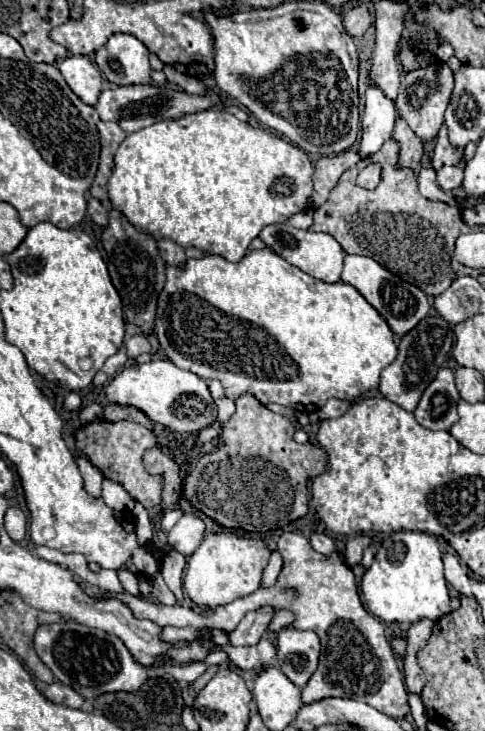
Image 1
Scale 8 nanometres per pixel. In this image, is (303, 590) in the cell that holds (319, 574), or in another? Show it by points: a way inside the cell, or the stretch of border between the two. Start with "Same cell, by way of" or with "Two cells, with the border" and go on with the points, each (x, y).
Same cell, by way of (313, 584)

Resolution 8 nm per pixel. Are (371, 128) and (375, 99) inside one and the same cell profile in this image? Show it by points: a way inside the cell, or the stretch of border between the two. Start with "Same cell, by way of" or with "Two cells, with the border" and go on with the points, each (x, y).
Same cell, by way of (376, 125)

